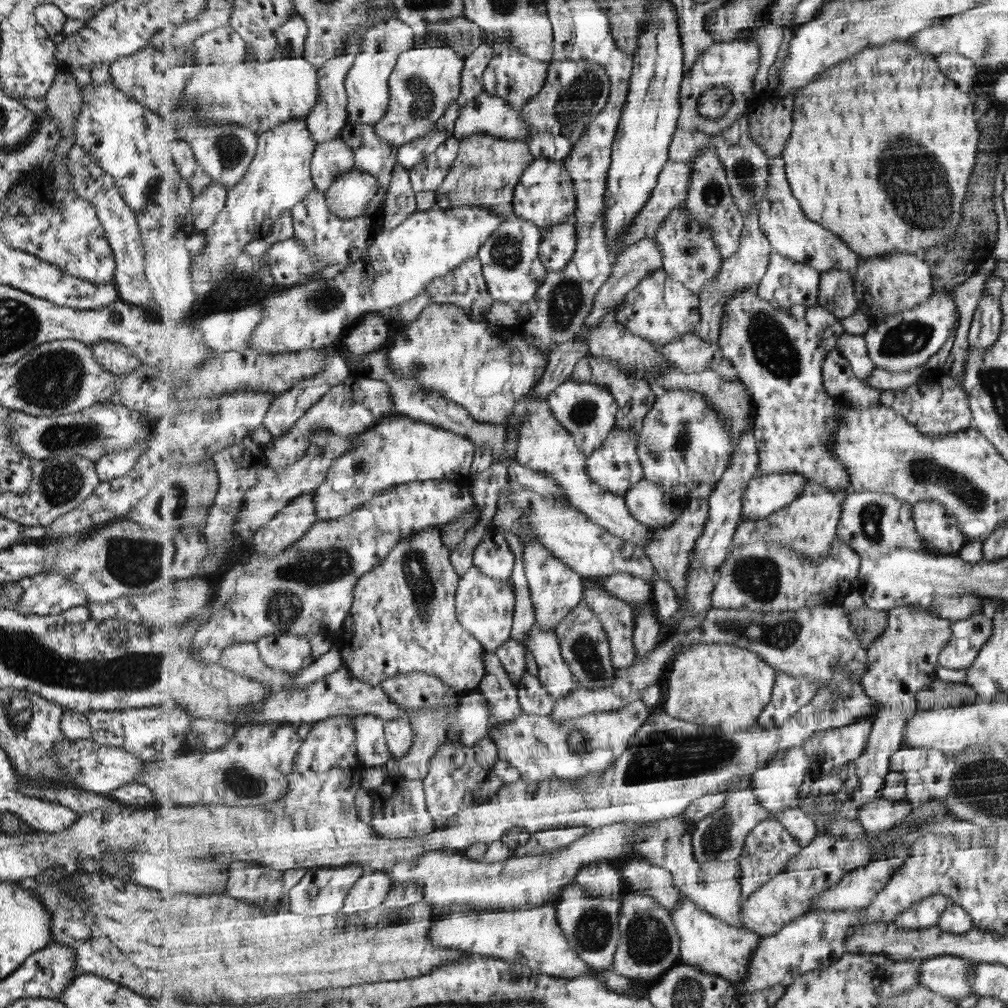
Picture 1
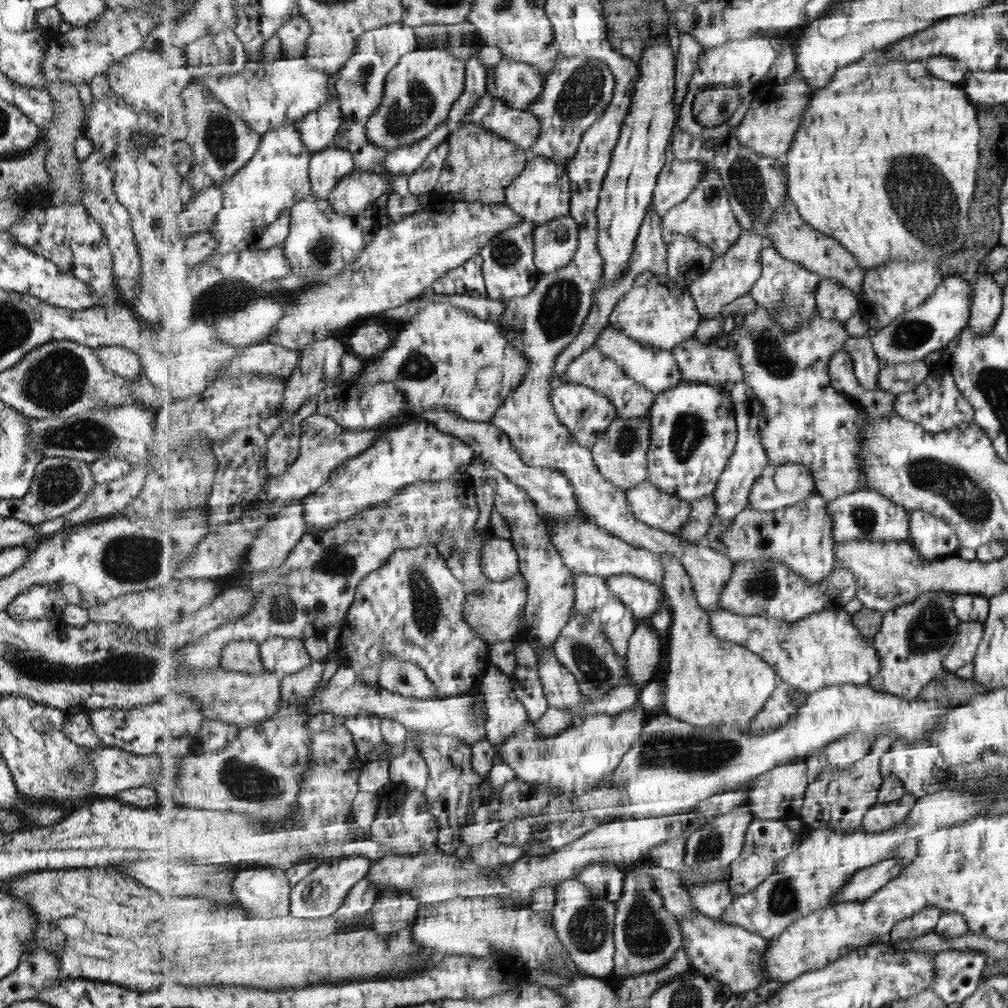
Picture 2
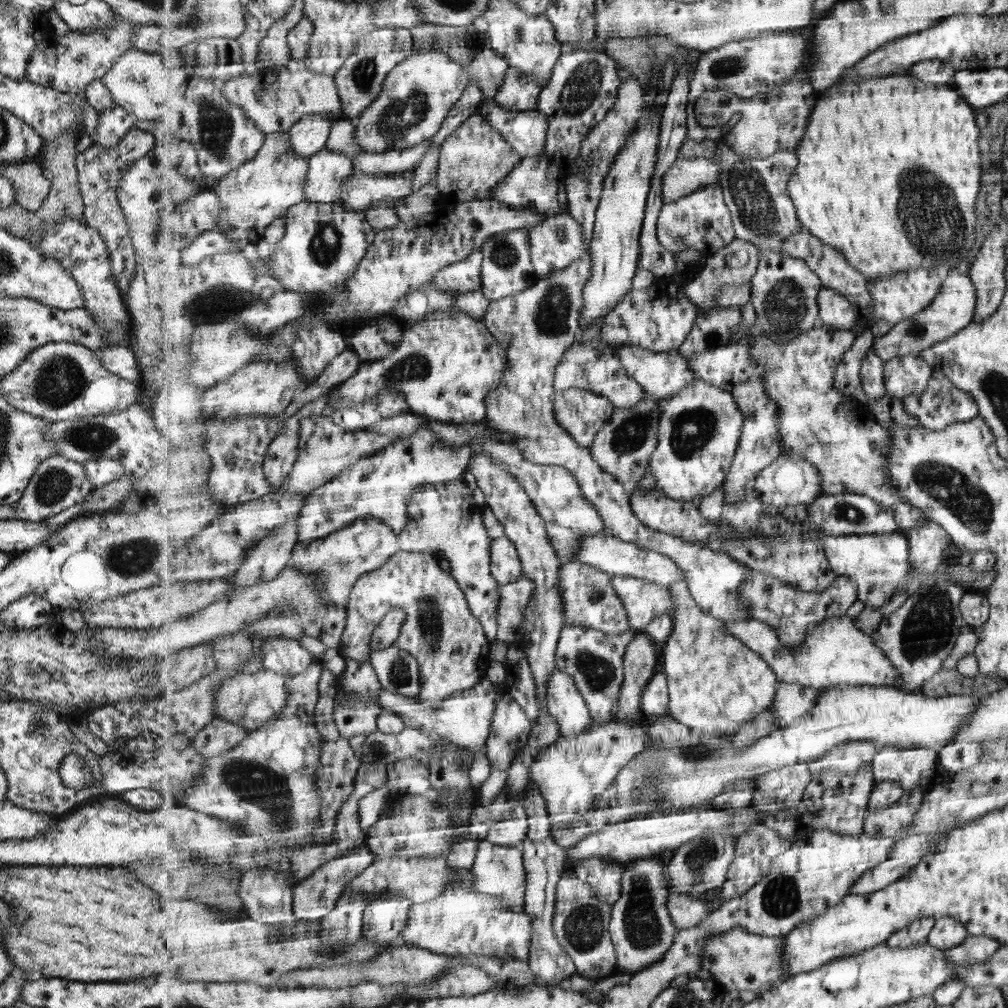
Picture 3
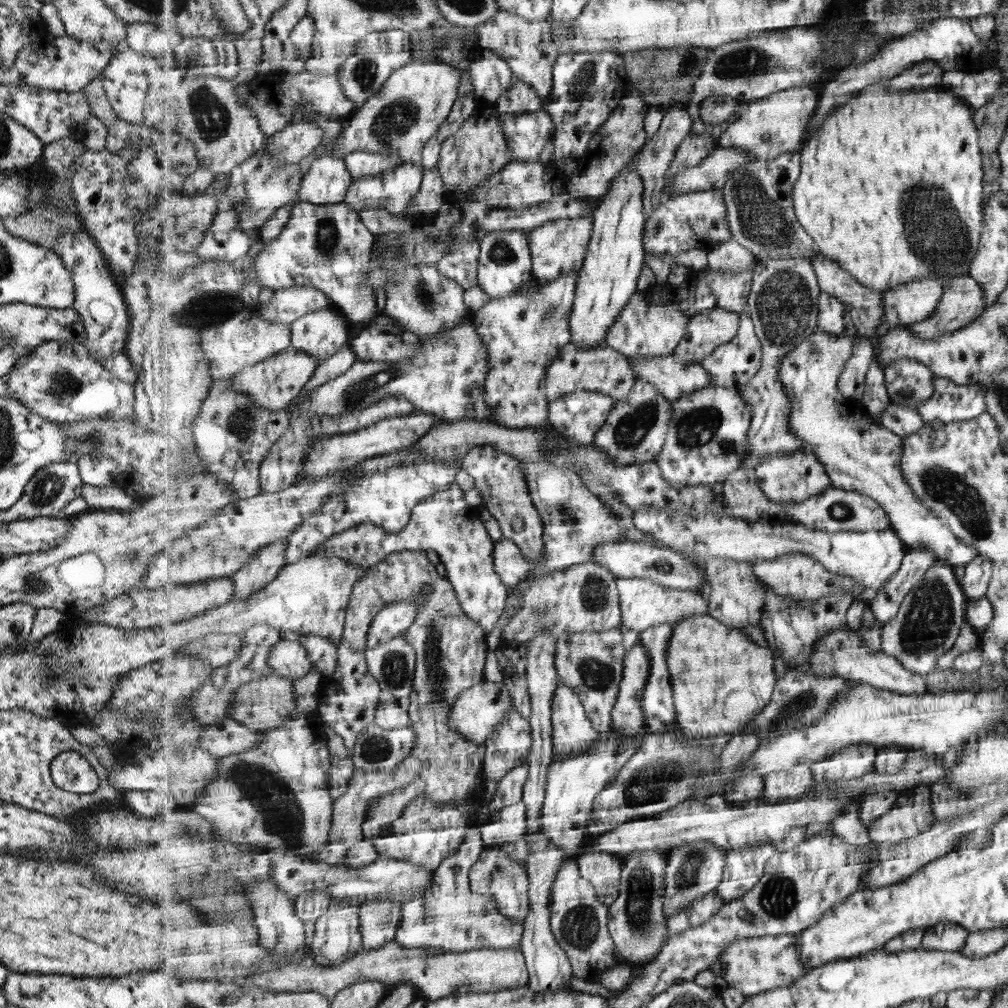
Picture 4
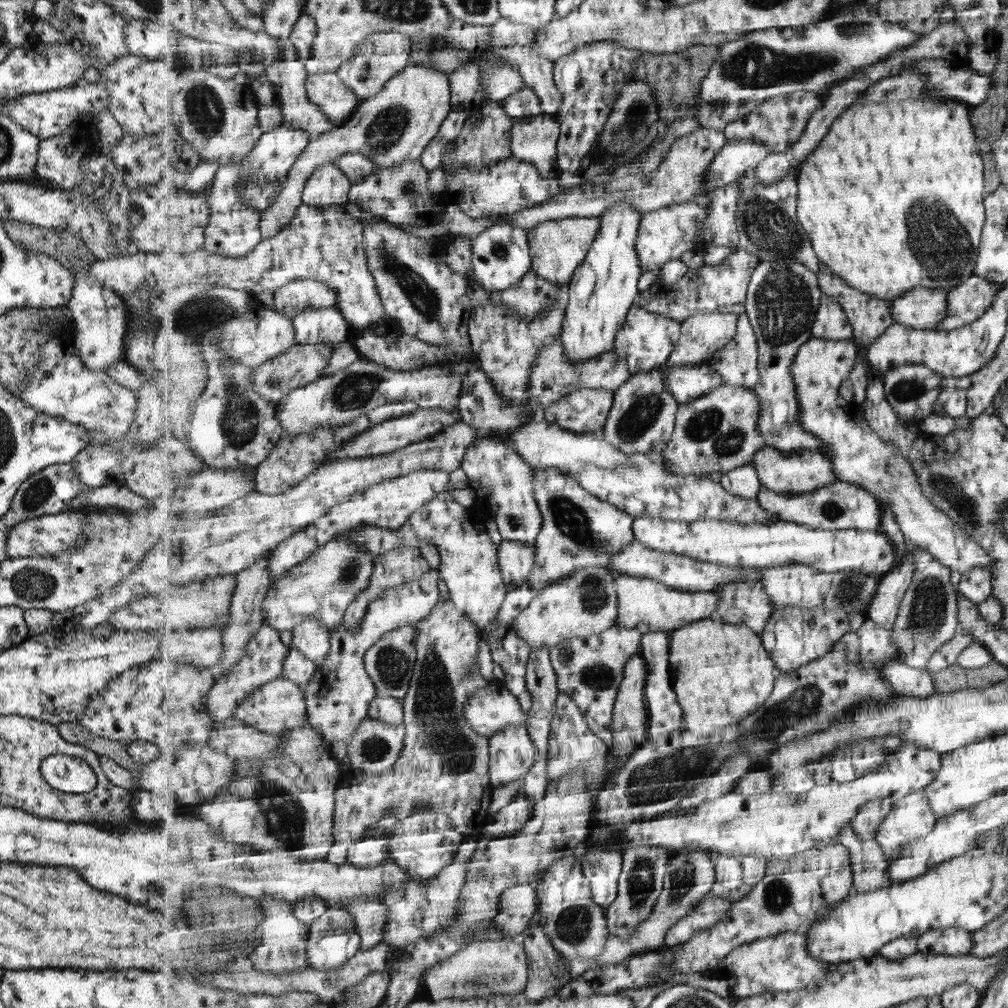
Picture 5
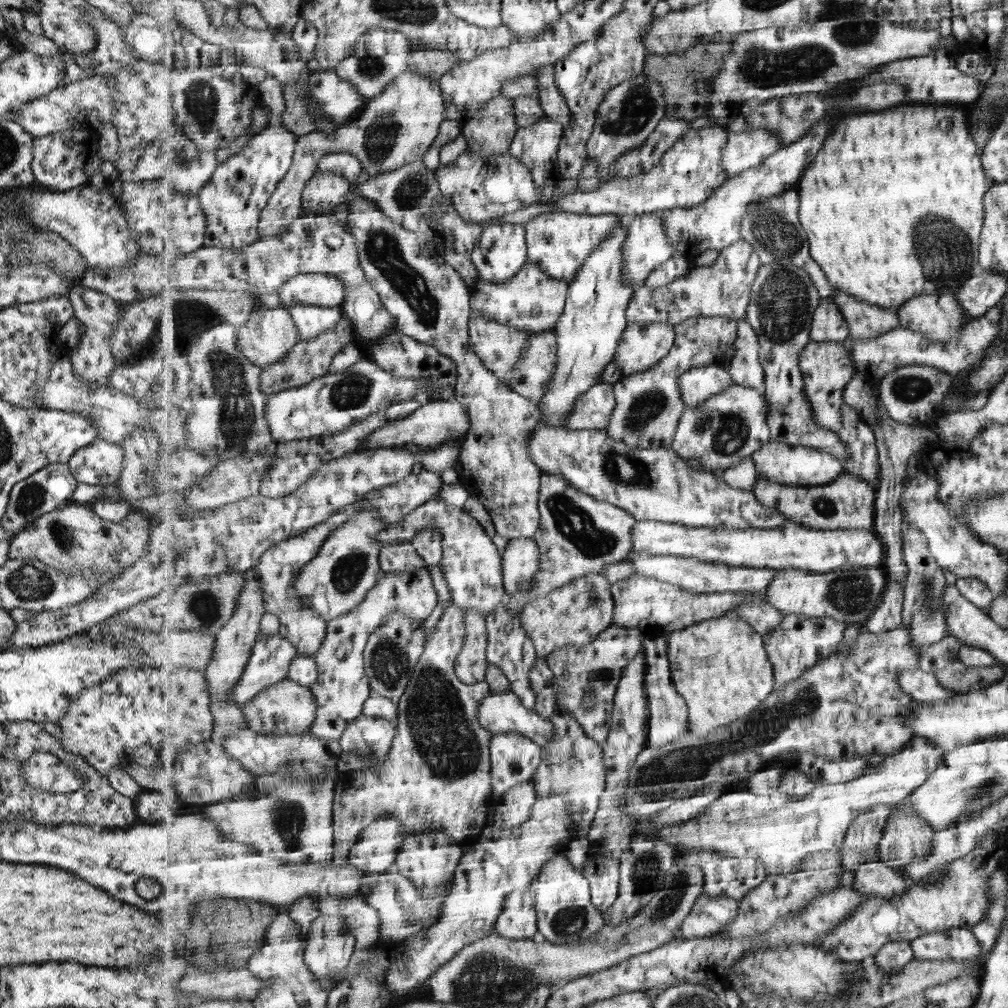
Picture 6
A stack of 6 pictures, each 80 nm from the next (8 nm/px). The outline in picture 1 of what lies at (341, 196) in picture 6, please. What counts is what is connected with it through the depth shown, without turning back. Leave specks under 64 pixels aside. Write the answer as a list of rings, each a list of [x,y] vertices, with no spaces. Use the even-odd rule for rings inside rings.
[[[341,138],[316,146],[312,158],[312,177],[317,189],[327,192],[336,179],[356,166],[355,151]]]

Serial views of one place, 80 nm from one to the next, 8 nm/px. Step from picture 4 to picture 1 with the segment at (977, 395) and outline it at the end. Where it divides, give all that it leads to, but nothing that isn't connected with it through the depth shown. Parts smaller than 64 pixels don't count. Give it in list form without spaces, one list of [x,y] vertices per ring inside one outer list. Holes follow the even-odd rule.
[[[942,368],[927,372],[919,382],[913,383],[905,390],[885,390],[882,404],[899,411],[899,414],[932,439],[941,439],[949,433],[974,426],[973,411],[966,391],[960,387],[953,376],[943,373]]]

